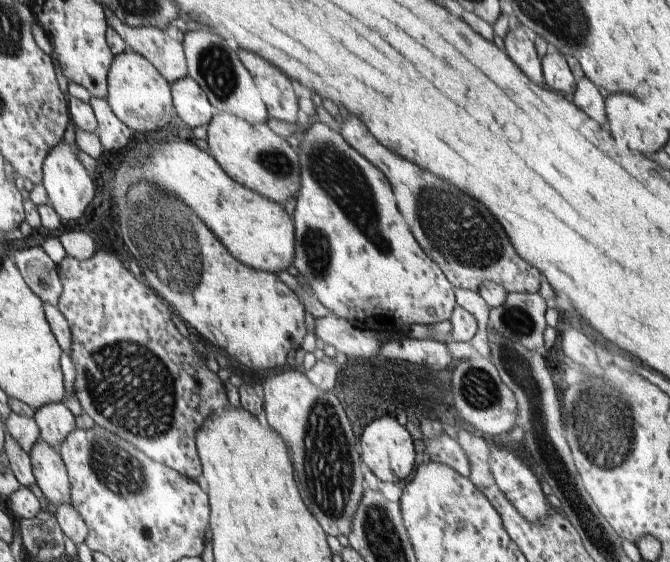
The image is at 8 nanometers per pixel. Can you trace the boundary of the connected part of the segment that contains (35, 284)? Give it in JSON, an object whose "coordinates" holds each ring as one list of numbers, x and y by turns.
{"coordinates":[[34,246,22,250,12,250,16,266,26,278,31,288,47,304,57,306,62,283,57,273,57,264,46,254,42,246]]}

